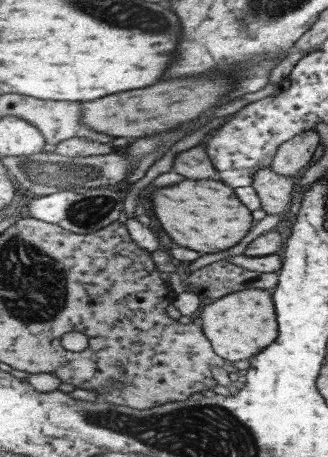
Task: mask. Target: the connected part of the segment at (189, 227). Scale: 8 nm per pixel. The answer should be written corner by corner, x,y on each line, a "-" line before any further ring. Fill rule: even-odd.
215,179
186,180
178,186
162,188
154,194
154,202
172,239
202,254
216,254
238,246
256,224
252,210
238,198
235,188

